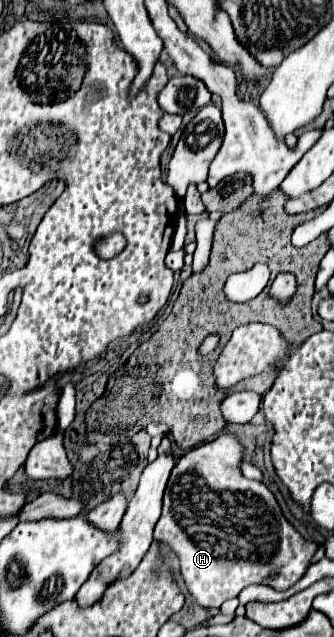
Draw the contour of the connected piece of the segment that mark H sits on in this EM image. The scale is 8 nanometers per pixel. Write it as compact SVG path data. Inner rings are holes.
M226 431L212 443L204 443L184 453L168 479L162 517L154 529L154 539L166 543L178 555L180 573L190 595L204 607L220 607L226 599L236 597L250 583L264 583L276 591L290 589L304 577L318 549L318 543L306 541L284 517L274 493L264 483L244 479L244 475L240 475L240 463L246 457L244 451L246 447L240 443L238 435ZM270 573L276 577L272 579Z

